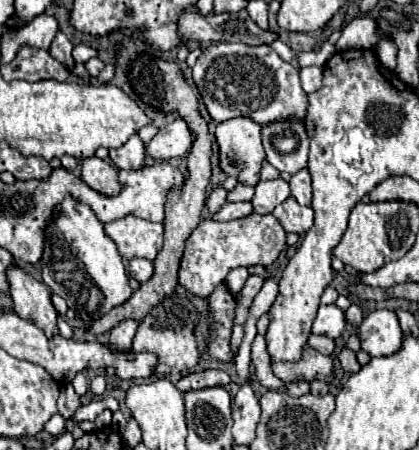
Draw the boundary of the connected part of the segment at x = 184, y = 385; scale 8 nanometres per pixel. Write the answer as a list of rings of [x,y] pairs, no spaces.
[[[201,371],[201,373],[191,373],[187,377],[181,377],[177,381],[177,389],[181,393],[195,391],[195,389],[207,389],[207,387],[225,387],[229,383],[229,375],[225,371]]]

